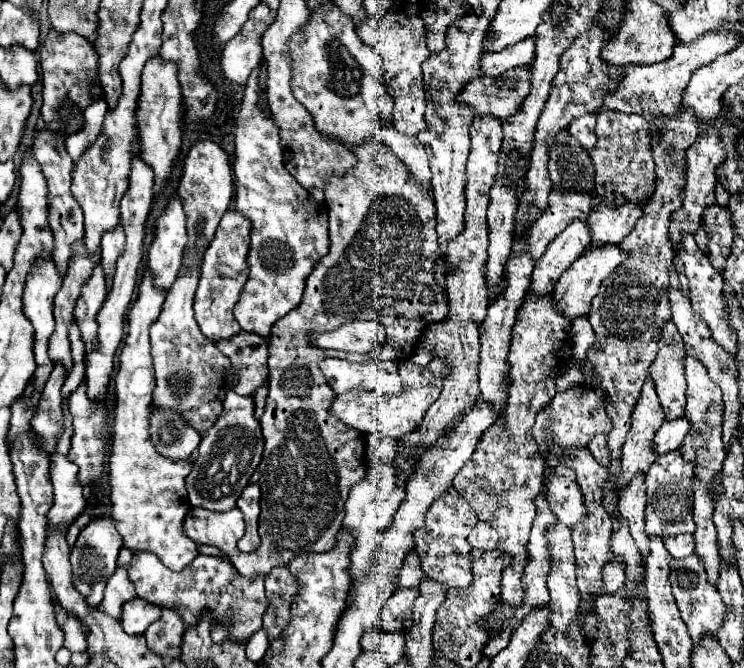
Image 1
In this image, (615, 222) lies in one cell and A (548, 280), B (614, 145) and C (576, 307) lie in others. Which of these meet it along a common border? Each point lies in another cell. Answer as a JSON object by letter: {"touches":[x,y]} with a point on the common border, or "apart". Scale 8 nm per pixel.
{"A":{"touches":[589,232]},"B":{"touches":[622,204]},"C":{"touches":[604,244]}}

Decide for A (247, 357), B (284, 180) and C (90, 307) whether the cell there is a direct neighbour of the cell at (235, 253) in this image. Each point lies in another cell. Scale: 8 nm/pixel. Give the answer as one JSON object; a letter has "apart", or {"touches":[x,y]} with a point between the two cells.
{"A":{"touches":[228,339]},"B":{"touches":[248,265]},"C":"apart"}

